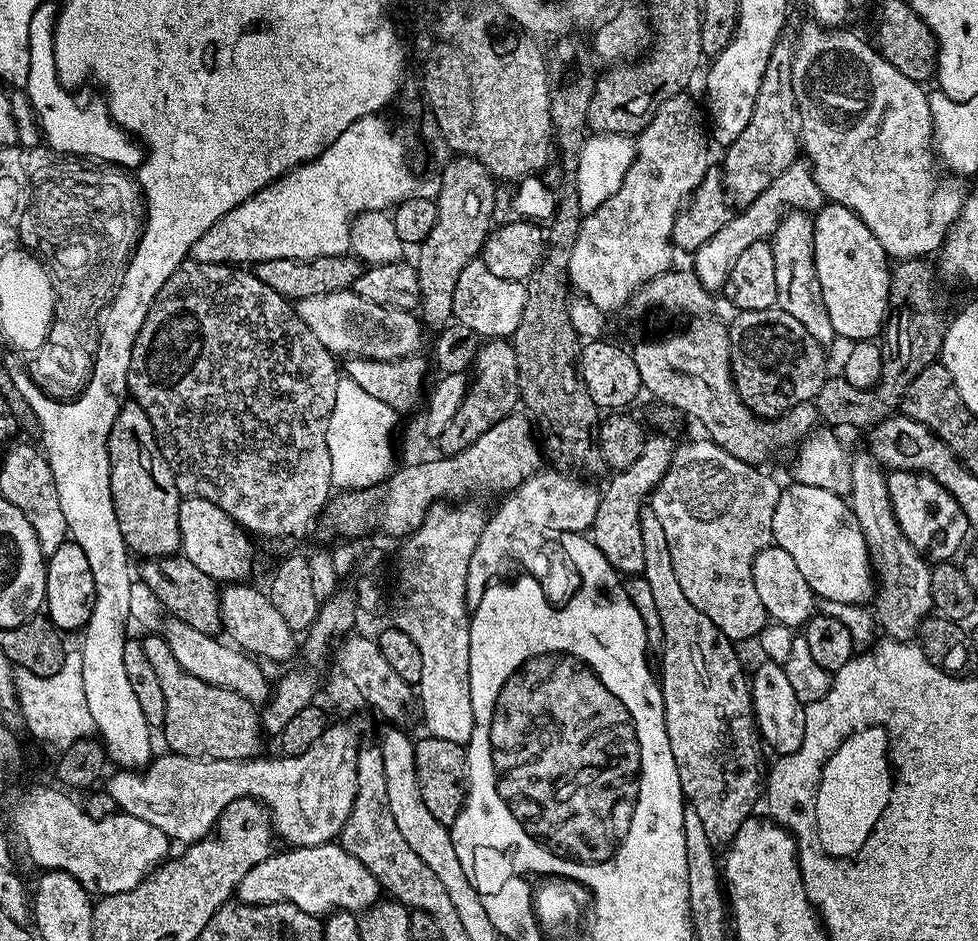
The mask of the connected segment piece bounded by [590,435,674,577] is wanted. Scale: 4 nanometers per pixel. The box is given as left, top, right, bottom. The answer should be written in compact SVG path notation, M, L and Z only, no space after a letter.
M649 435L634 466L619 469L613 475L616 477L608 485L603 485L598 502L598 514L594 514L594 522L590 529L590 539L594 546L598 546L606 562L610 562L613 570L625 577L641 575L646 566L646 546L642 542L640 513L642 505L656 489L656 483L663 478L664 471L670 466L673 451L674 443L672 444L670 437Z

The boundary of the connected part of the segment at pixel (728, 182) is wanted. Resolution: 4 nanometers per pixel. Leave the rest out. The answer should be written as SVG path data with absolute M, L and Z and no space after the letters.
M790 34L780 36L771 51L750 122L725 149L724 164L722 163L724 186L729 191L733 203L739 207L745 207L754 198L758 198L758 194L770 186L770 182L774 182L774 179L799 157L802 133L800 111L797 109L793 90L795 52L795 37Z

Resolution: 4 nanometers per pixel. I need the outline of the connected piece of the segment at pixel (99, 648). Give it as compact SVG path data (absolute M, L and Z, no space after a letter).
M94 350L92 389L86 386L71 402L52 399L50 406L46 406L44 400L36 400L34 414L44 436L42 451L54 474L54 486L58 486L66 526L71 539L82 546L82 554L86 554L86 562L90 562L90 574L94 574L94 606L88 623L82 629L84 641L78 645L86 707L94 718L96 736L108 752L109 761L120 770L143 770L154 756L154 729L139 709L138 698L130 687L130 678L126 678L126 662L122 659L132 619L130 586L134 579L134 564L132 568L122 530L118 530L110 490L108 453L108 435L128 396L131 353Z

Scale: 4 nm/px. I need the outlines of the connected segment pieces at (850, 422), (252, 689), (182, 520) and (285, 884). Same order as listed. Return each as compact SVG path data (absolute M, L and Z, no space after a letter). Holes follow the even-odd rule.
M924 258L901 260L891 269L888 281L888 315L882 329L882 343L880 344L882 378L872 388L850 386L850 382L846 382L842 378L825 380L822 390L818 390L814 401L816 415L825 425L845 424L848 428L865 428L868 430L881 424L903 405L904 395L910 386L910 382L914 382L914 378L918 378L918 374L922 374L922 370L926 370L926 366L939 361L942 342L944 341L946 316L944 320L944 300L940 297L940 284L936 281L937 269L933 265L932 269L928 263L929 261Z
M175 618L163 621L162 635L170 646L174 658L178 658L178 666L182 666L184 672L188 672L194 678L202 678L202 682L213 684L216 688L229 688L231 692L245 696L257 706L267 701L270 695L270 680L268 684L263 670L259 668L261 665L239 648L229 646L227 643L219 644L219 639L202 634L194 630L194 626Z
M185 496L178 506L178 530L180 531L180 552L187 560L194 562L194 566L198 566L202 574L206 574L211 580L217 582L244 582L249 579L248 575L252 572L254 540L234 522L234 518L230 518L230 514L226 514L226 510L222 510L214 502L206 502L206 498Z
M333 842L309 848L292 848L268 856L246 878L238 889L242 904L277 904L283 900L306 910L306 914L323 917L333 910L361 913L382 896L382 885L354 854ZM280 852L280 853L279 853Z

